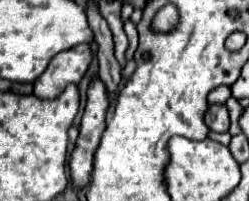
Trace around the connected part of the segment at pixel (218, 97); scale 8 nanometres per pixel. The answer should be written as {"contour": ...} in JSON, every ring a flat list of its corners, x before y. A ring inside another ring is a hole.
{"contour":[[225,85,225,87,217,87,209,93,209,103,225,103,227,99,231,97,231,89]]}

